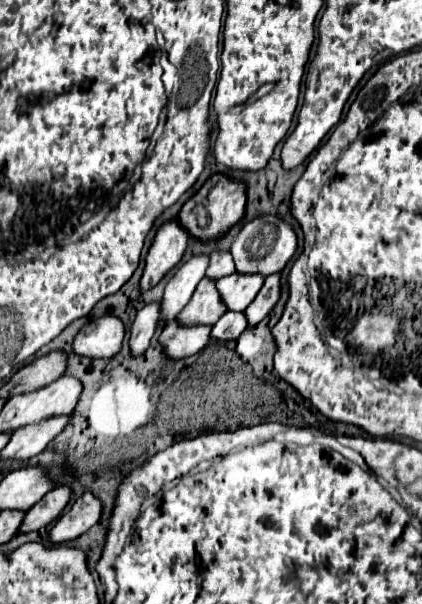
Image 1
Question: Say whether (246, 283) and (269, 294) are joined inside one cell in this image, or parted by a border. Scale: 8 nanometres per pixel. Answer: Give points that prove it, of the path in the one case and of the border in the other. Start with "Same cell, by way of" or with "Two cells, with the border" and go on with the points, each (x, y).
Two cells, with the border (243, 312), (249, 307), (249, 304), (253, 302), (255, 296), (257, 296), (257, 294), (259, 293), (259, 290), (263, 287), (264, 277)

